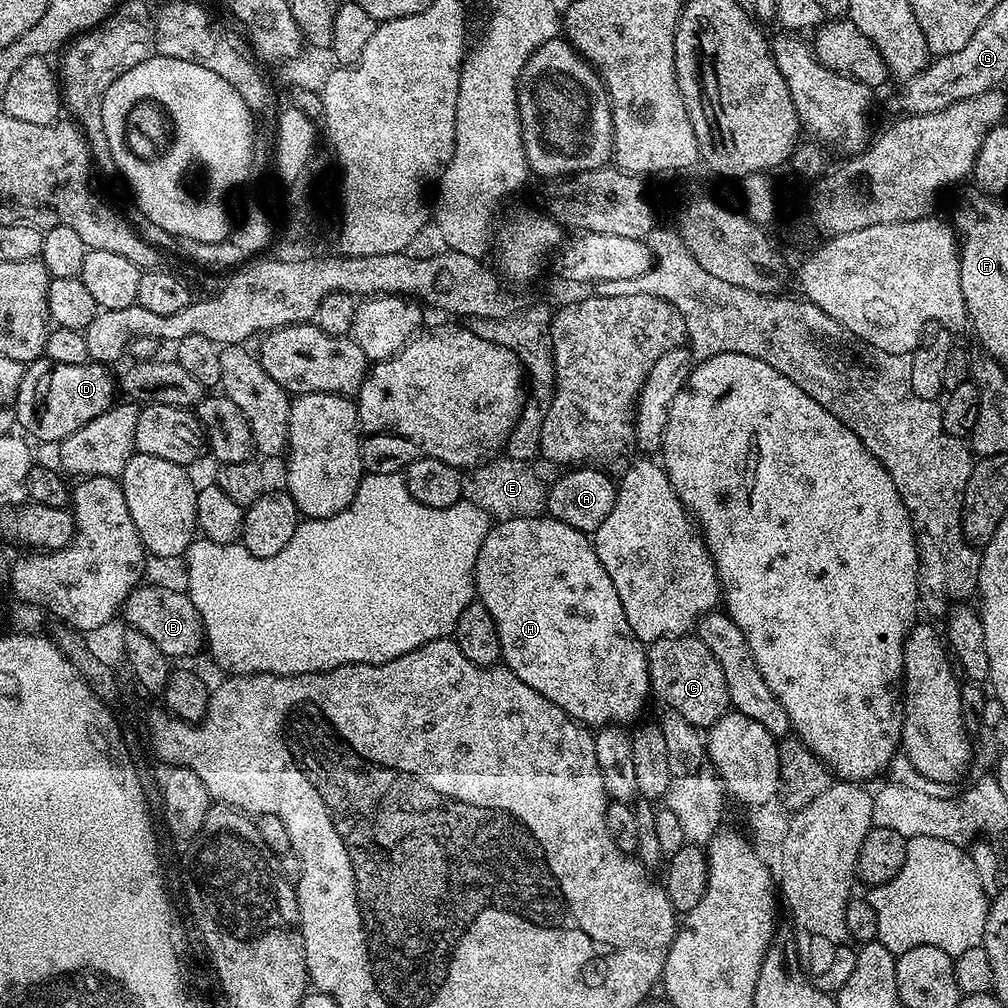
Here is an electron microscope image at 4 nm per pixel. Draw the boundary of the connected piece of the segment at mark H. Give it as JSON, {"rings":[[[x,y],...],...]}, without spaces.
{"rings":[[[547,514],[493,523],[482,542],[482,550],[478,550],[475,599],[482,606],[486,606],[486,610],[490,610],[490,618],[494,618],[500,639],[503,667],[509,668],[515,676],[522,678],[526,686],[538,690],[542,698],[550,698],[550,702],[554,702],[554,706],[558,706],[567,716],[585,726],[628,726],[643,717],[640,715],[643,714],[644,707],[648,704],[648,696],[650,700],[652,692],[646,646],[637,638],[634,630],[630,630],[630,622],[626,622],[626,610],[622,610],[622,602],[618,599],[618,590],[614,590],[614,582],[610,582],[610,574],[606,574],[606,566],[598,562],[598,554],[585,533],[574,530],[574,526],[570,526],[564,520],[554,520]]]}

